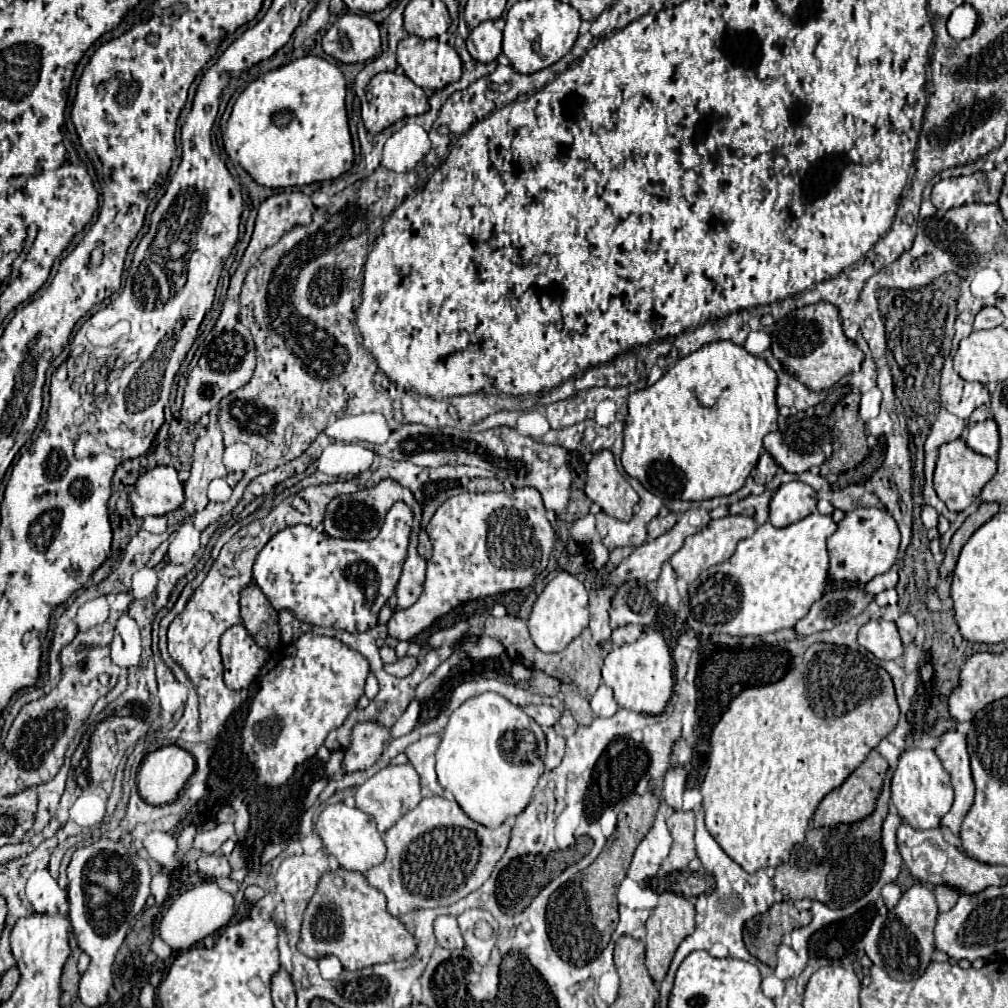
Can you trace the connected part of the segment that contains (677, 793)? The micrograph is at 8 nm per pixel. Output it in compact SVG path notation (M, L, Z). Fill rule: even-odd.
M670 765L666 775L664 775L664 785L662 785L662 797L668 807L674 811L682 809L682 793L688 777L688 767L684 765Z

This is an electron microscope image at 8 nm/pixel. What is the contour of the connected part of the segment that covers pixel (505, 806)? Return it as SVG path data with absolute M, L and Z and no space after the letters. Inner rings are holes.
M482 693L462 703L452 715L442 733L442 743L436 753L436 773L444 789L448 789L462 811L486 827L498 827L508 817L522 813L536 795L538 779L544 773L542 755L534 749L534 763L512 761L502 753L502 737L508 731L532 731L542 739L540 725L520 707L512 705L498 693Z

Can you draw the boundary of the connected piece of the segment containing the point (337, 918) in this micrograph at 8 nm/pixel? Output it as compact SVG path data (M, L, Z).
M338 869L328 871L308 903L302 921L298 951L310 959L334 955L348 971L358 971L370 965L408 959L416 949L412 933L386 911L386 897L366 883L362 873Z

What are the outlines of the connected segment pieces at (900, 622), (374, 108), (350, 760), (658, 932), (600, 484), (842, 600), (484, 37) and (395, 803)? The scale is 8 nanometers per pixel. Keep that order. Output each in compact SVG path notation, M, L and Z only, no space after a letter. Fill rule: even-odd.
M910 613L900 615L896 619L896 627L900 631L900 637L902 637L904 645L908 645L916 637L916 619L914 619L914 615L910 615Z
M378 73L368 83L366 93L368 93L368 107L362 107L362 121L364 121L364 127L368 129L368 133L372 133L372 135L378 135L392 123L400 121L402 117L414 117L414 115L426 113L430 109L426 93L418 85L414 85L406 75Z
M358 723L354 727L352 743L344 751L344 773L362 771L376 763L384 751L384 741L388 739L388 729L376 723Z
M674 893L660 895L656 909L652 911L652 915L646 921L646 969L656 983L662 983L662 979L666 977L678 945L690 933L694 933L694 915L696 915L696 911L694 911L694 905L690 903L690 899L674 895Z
M604 449L594 453L586 467L586 475L586 495L598 503L606 515L620 521L630 521L638 495L616 469L612 451Z
M860 587L828 591L822 599L812 605L810 613L794 625L794 631L802 637L808 637L812 633L832 629L836 623L848 621L868 609L872 599L874 597Z
M484 21L470 31L466 47L476 61L492 63L502 53L502 31L494 25L494 21Z
M406 763L406 765L388 765L384 769L380 769L376 775L372 775L368 781L364 781L358 789L356 789L356 807L368 815L374 817L376 827L380 833L388 831L404 813L408 813L410 809L414 809L420 801L422 801L422 793L420 793L420 777L416 773L416 769Z

